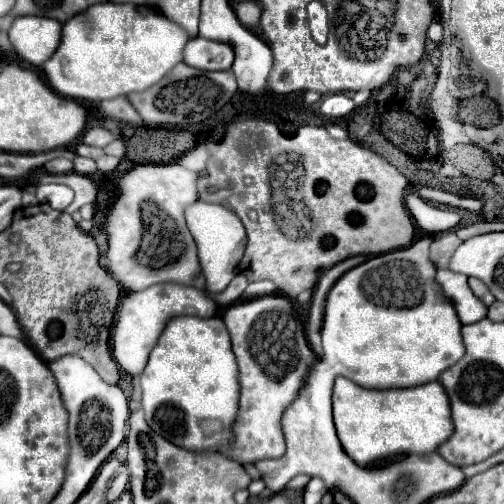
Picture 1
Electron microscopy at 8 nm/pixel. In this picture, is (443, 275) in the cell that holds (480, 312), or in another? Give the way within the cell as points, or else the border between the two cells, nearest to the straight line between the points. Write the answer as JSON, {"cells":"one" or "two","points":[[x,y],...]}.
{"cells":"one","points":[[459,292]]}

